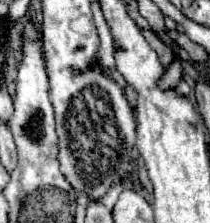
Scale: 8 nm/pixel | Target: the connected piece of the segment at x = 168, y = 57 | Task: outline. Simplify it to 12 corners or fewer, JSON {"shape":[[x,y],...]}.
{"shape":[[144,30],[146,40],[158,52],[160,62],[168,68],[172,50],[154,36],[152,30]]}

